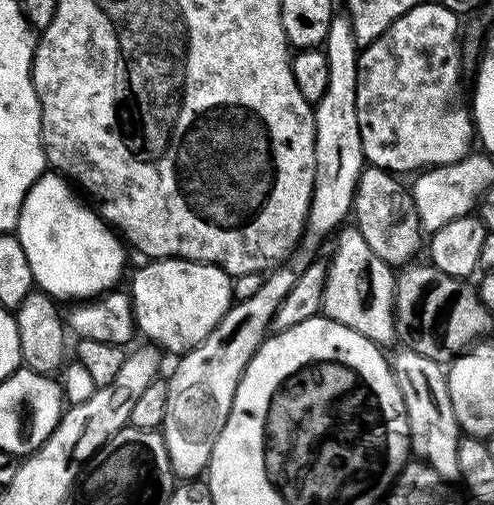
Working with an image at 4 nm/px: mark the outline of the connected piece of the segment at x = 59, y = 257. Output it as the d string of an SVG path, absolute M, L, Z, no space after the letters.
M43 173L28 189L26 199L22 203L22 211L18 214L16 234L28 257L34 282L41 290L58 301L89 301L119 286L118 278L126 267L128 247L117 230L109 226L93 206L85 207L74 196L73 190L75 191L75 188L63 176Z

